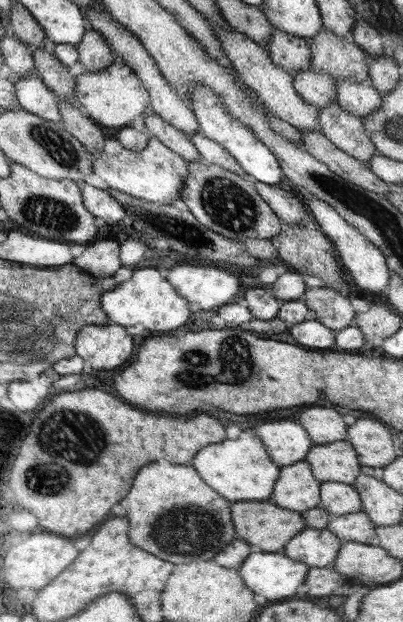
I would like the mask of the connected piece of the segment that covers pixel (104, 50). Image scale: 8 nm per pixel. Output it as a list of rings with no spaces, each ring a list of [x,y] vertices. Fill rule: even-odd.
[[[87,27],[86,33],[78,47],[78,61],[85,71],[101,71],[109,67],[118,58],[102,32],[97,33]]]

